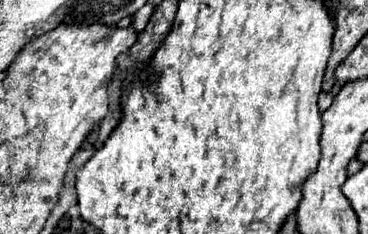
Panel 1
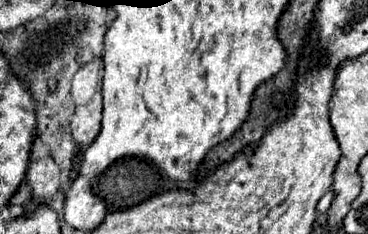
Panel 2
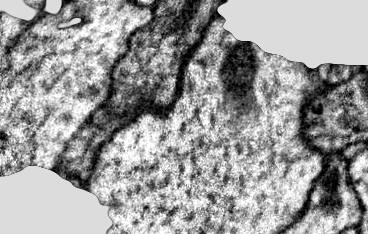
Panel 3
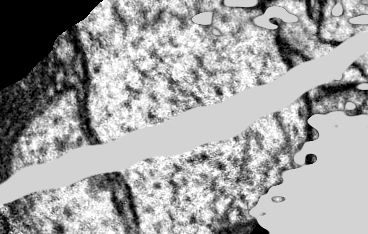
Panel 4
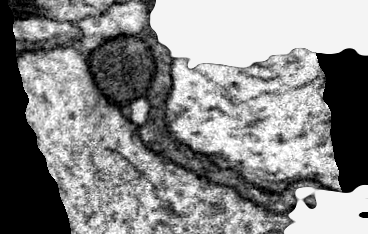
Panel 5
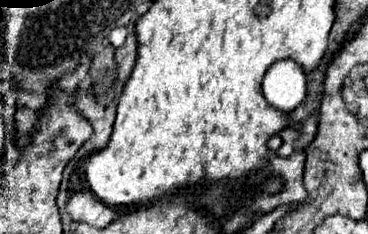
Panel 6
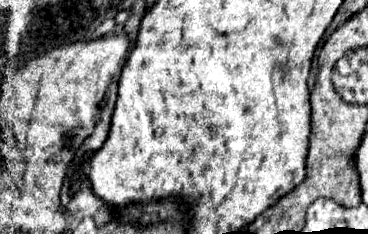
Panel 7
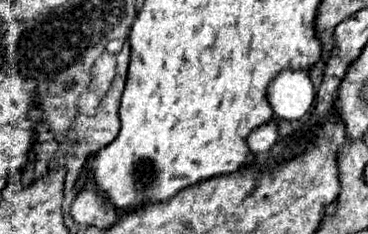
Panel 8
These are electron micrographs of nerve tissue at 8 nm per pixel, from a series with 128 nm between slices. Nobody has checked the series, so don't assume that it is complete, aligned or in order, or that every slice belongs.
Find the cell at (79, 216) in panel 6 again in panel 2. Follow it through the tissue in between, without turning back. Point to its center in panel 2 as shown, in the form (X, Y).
(83, 209)

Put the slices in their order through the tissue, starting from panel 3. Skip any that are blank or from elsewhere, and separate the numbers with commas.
3, 1, 4, 7, 6, 8, 2, 5

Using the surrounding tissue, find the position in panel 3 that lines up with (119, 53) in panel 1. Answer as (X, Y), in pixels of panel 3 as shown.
(125, 35)

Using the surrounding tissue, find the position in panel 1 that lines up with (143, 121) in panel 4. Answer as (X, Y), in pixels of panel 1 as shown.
(153, 123)

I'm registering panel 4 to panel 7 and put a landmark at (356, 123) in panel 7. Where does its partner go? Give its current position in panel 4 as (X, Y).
(302, 11)

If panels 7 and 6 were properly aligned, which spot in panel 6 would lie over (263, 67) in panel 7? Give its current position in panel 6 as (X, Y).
(264, 77)

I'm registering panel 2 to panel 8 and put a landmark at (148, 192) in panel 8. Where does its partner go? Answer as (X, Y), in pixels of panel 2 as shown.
(133, 196)

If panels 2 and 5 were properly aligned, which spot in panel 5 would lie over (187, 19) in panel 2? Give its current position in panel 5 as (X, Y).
(297, 107)

